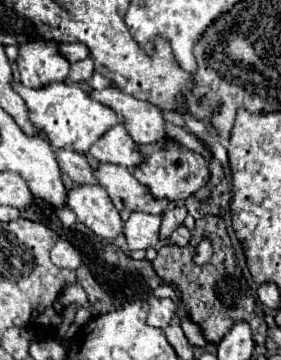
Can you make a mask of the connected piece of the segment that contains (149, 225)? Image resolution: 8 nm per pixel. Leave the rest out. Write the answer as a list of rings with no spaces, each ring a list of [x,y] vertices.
[[[132,213],[130,219],[124,223],[124,237],[128,241],[128,247],[132,251],[156,247],[160,241],[160,223],[162,215]]]

